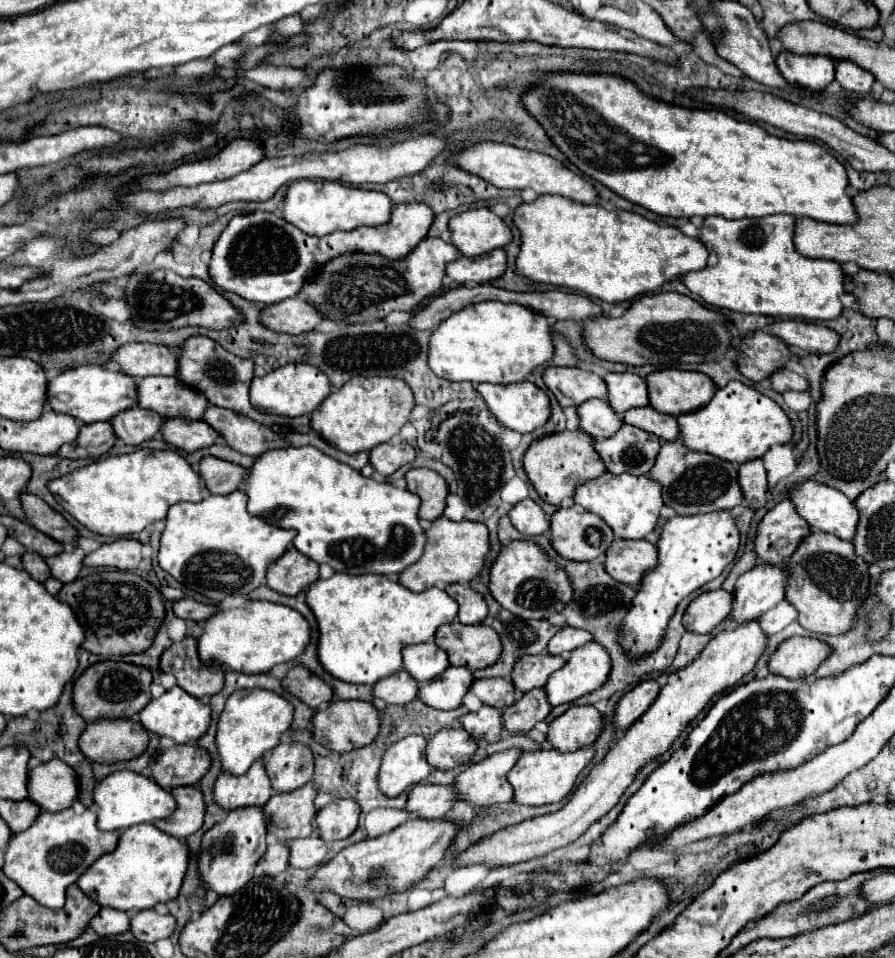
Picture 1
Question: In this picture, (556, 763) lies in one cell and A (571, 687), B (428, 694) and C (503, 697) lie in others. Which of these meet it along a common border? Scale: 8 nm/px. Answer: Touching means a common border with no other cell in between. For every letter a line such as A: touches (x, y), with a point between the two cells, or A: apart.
A: apart
B: apart
C: apart

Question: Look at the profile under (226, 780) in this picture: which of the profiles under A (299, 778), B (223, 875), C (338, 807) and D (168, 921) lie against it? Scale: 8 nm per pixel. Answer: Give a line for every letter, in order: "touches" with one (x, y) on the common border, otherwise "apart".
A: touches (267, 775)
B: touches (246, 807)
C: apart
D: apart

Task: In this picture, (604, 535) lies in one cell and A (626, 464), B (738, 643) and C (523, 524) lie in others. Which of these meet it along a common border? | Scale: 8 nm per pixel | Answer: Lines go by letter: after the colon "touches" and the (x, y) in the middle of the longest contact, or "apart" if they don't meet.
A: apart
B: apart
C: touches (549, 526)

